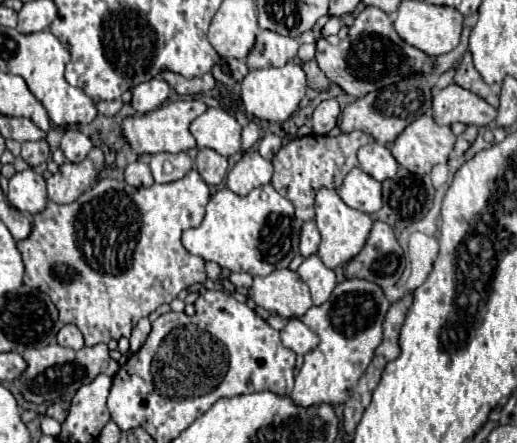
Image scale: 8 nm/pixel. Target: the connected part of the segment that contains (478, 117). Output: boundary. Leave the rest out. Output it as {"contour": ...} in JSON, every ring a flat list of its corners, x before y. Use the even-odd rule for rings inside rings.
{"contour":[[450,84,434,94,432,116,436,124,464,122,474,126,488,126,494,122,496,110,474,92,458,84]]}

